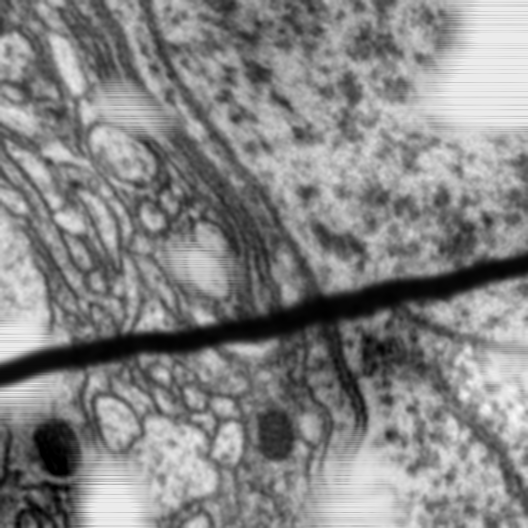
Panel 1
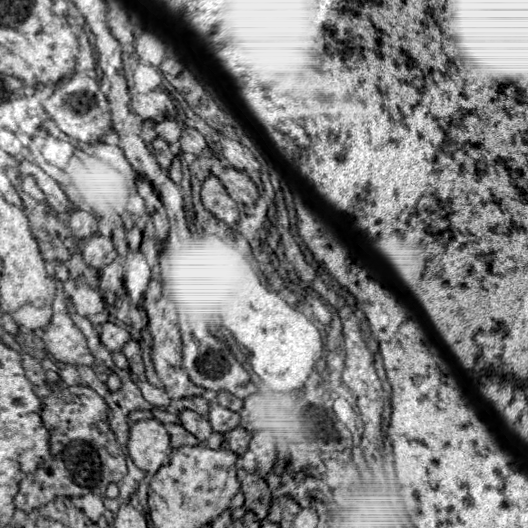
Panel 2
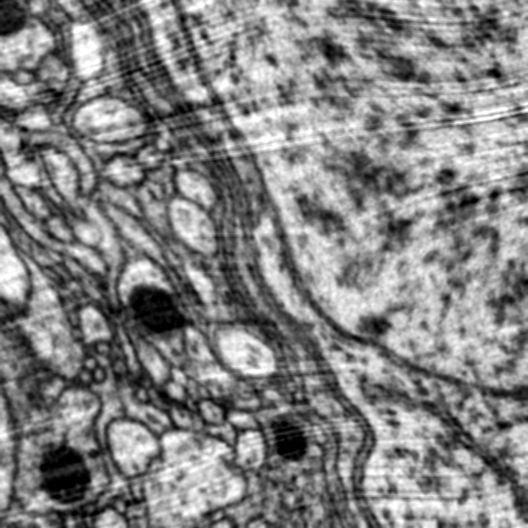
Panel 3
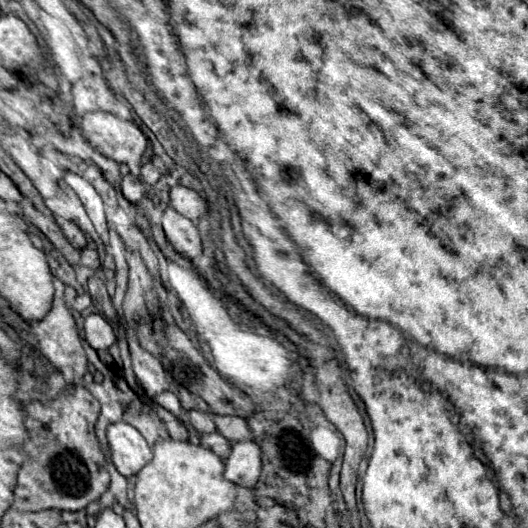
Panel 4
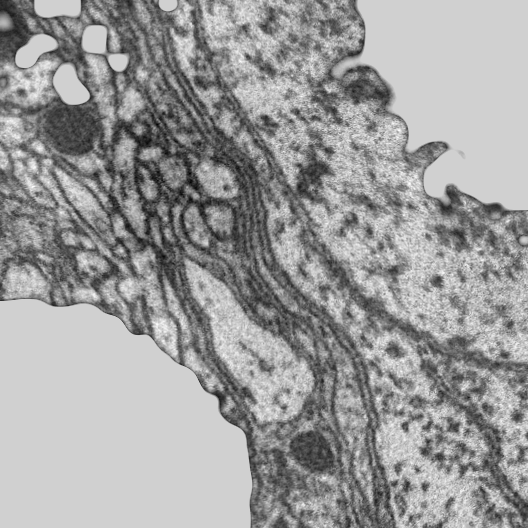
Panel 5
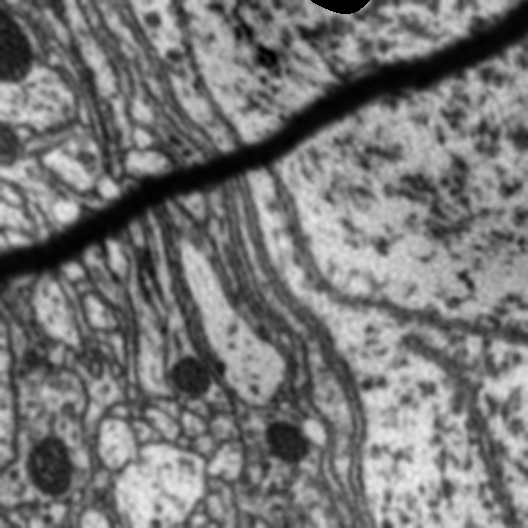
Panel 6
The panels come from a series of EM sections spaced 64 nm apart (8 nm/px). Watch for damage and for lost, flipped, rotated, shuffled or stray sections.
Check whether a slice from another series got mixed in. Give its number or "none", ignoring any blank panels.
none

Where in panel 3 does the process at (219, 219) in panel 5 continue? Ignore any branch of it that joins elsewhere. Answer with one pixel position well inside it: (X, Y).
(193, 186)

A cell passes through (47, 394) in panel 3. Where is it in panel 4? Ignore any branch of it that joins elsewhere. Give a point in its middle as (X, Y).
(55, 383)

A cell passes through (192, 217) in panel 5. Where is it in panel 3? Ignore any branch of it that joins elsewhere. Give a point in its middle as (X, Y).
(194, 226)

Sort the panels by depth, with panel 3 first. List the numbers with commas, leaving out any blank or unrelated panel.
3, 1, 4, 6, 2, 5

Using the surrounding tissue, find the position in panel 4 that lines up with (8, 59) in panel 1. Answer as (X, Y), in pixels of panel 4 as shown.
(3, 43)

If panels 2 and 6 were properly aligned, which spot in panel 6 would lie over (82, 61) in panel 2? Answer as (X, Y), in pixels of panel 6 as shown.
(82, 119)

